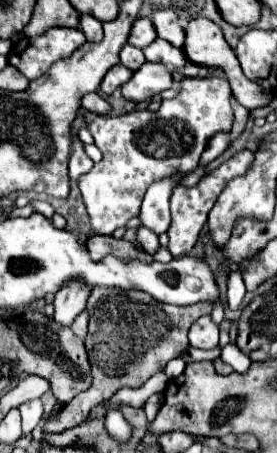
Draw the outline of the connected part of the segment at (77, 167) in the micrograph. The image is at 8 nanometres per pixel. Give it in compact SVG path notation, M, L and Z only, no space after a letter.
M79 116L79 119L73 125L73 155L71 155L71 161L69 161L69 177L71 177L71 181L79 181L83 175L87 175L93 169L93 161L85 155L83 143L77 137L77 131L79 131L81 123L83 123L83 116Z

